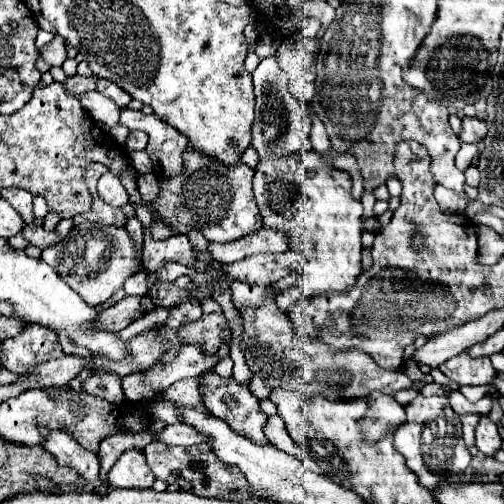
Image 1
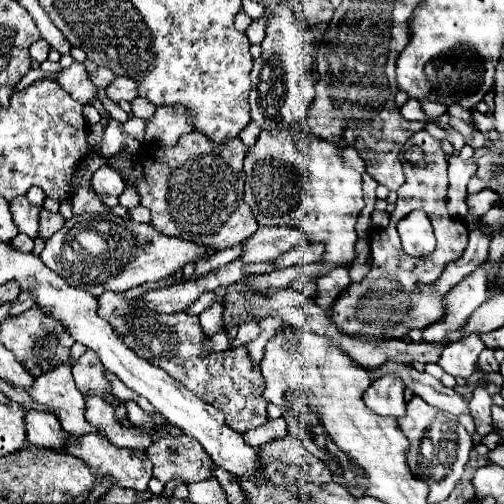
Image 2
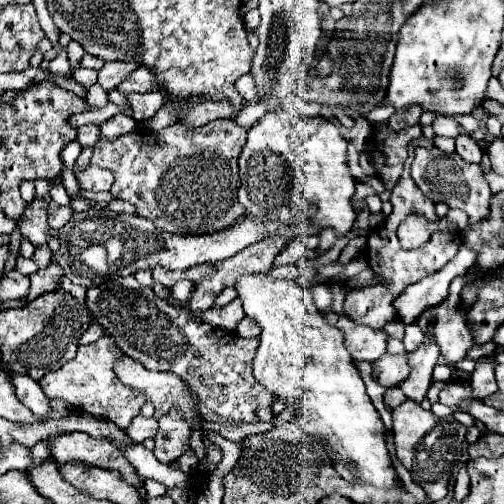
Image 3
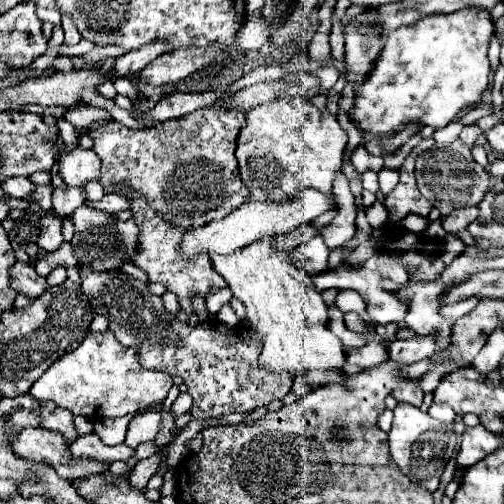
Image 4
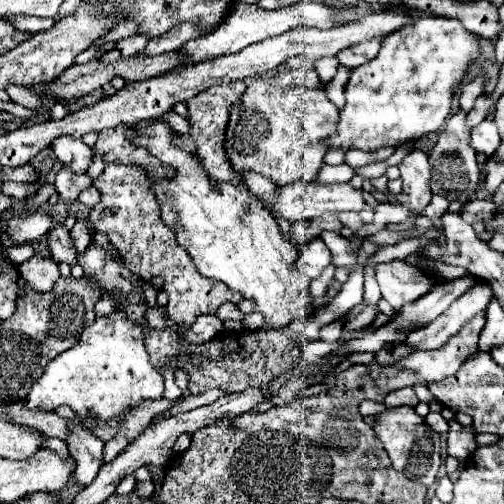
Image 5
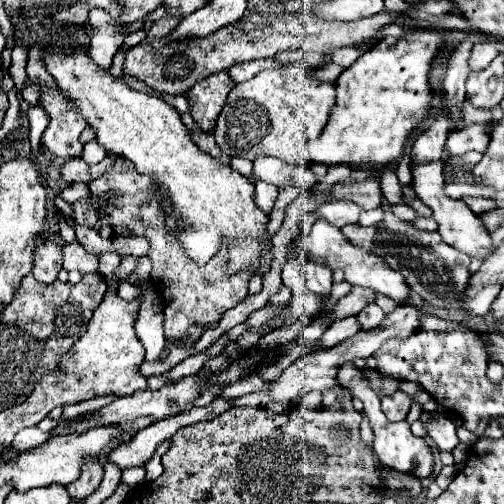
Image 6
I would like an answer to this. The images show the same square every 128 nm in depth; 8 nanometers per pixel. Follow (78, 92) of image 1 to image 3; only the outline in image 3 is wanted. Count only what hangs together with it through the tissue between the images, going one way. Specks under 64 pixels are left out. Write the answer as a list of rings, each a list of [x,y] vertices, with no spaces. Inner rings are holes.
[[[106,62],[104,68],[98,72],[98,84],[104,88],[104,92],[108,94],[110,90],[114,90],[130,72],[134,72],[138,64],[132,62]],[[93,124],[83,125],[78,128],[77,141],[82,147],[93,148],[100,138],[100,129]],[[59,173],[53,179],[39,179],[35,181],[35,197],[43,198],[44,195],[48,194],[51,186],[55,183],[62,183],[62,176]]]

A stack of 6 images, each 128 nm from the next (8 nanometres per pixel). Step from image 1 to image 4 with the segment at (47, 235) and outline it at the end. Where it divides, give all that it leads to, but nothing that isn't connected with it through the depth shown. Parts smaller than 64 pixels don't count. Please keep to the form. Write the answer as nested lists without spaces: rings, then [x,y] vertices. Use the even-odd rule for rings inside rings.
[[[56,188],[52,192],[52,210],[56,212],[56,216],[70,216],[78,206],[84,204],[84,188]]]

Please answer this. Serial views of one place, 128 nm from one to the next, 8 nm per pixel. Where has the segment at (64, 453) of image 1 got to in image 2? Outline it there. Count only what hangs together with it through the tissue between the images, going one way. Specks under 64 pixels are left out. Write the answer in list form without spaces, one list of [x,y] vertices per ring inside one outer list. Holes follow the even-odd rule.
[[[30,410],[30,412],[26,412],[24,424],[26,424],[28,442],[34,446],[50,448],[50,450],[66,450],[70,444],[78,442],[76,436],[68,436],[62,430],[60,422],[50,412]]]

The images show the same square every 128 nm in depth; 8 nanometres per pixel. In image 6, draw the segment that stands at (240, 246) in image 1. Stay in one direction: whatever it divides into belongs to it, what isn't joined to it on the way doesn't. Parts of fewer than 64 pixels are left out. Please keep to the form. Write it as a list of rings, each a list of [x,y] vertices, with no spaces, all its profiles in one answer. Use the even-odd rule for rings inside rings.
[[[306,262],[304,266],[304,280],[306,286],[316,294],[328,294],[332,286],[332,272],[316,262]]]

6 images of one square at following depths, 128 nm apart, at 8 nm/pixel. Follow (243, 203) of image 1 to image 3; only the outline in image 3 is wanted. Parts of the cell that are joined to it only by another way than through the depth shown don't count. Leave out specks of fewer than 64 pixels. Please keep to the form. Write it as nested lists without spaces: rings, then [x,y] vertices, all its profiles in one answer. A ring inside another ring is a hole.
[[[214,120],[206,128],[180,128],[172,124],[160,132],[132,132],[116,140],[106,140],[104,136],[94,146],[92,164],[108,168],[114,172],[116,182],[112,184],[112,194],[126,202],[132,202],[138,216],[148,218],[160,230],[170,234],[210,234],[222,232],[234,226],[246,216],[244,208],[238,204],[238,156],[246,144],[246,128],[238,126],[234,120]]]

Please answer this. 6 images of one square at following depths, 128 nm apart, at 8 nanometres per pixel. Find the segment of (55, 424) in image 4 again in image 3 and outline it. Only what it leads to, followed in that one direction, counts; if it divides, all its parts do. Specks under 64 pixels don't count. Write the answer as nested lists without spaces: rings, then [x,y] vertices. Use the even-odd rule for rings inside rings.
[[[10,372],[8,374],[12,384],[14,384],[14,390],[16,390],[16,396],[18,400],[28,406],[36,416],[40,418],[48,418],[50,416],[50,400],[44,396],[40,384],[36,380],[32,380],[30,376],[22,376],[22,374],[16,374],[16,372]]]

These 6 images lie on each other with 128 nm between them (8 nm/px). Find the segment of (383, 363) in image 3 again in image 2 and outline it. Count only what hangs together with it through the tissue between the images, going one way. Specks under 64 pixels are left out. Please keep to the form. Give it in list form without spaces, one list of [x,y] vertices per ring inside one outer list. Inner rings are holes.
[[[384,376],[380,380],[374,380],[364,396],[364,402],[370,410],[382,414],[382,416],[394,416],[402,418],[406,414],[406,402],[404,402],[404,384],[396,376]]]

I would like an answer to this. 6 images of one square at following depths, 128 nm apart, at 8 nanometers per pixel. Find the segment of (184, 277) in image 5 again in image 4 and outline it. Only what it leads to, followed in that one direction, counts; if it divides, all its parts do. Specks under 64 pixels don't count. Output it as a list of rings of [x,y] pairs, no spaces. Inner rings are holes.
[[[130,194],[128,196],[130,202],[130,210],[132,210],[132,218],[136,220],[136,224],[140,224],[140,238],[138,238],[138,252],[134,256],[134,264],[144,270],[148,274],[150,282],[162,282],[170,292],[174,292],[180,298],[180,306],[186,314],[192,312],[190,306],[190,298],[194,294],[206,296],[208,288],[214,286],[226,286],[224,278],[212,268],[212,260],[207,254],[199,254],[196,260],[186,260],[178,256],[178,244],[180,244],[180,236],[184,234],[182,228],[170,226],[162,220],[162,216],[158,212],[152,212],[148,208],[148,202],[144,202],[144,196],[136,196]]]

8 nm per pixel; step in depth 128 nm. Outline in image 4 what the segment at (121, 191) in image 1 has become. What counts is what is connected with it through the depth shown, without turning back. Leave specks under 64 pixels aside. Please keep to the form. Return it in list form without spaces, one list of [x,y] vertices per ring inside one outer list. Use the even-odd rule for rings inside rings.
[[[78,146],[72,152],[60,156],[60,170],[60,176],[68,186],[82,188],[90,180],[100,178],[100,158],[94,150],[84,150]]]

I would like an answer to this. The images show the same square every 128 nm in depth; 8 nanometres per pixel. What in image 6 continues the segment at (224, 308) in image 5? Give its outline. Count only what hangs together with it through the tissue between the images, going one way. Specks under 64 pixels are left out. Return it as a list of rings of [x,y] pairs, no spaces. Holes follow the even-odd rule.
[[[265,306],[264,308],[258,309],[251,313],[246,322],[250,327],[260,327],[263,323],[266,323],[270,320],[274,315],[279,314],[285,306]]]

